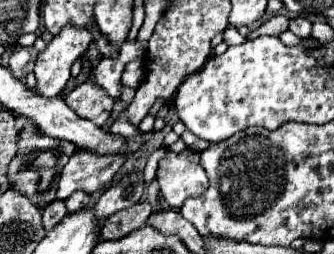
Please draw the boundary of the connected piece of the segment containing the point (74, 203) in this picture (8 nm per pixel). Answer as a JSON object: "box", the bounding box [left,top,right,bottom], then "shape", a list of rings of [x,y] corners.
{"box":[65,192,91,212],"shape":[[[75,192],[75,194],[71,194],[71,196],[65,200],[69,212],[79,212],[79,210],[83,210],[89,202],[91,202],[91,196],[85,194],[85,192]]]}

